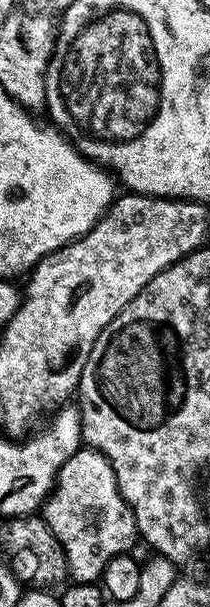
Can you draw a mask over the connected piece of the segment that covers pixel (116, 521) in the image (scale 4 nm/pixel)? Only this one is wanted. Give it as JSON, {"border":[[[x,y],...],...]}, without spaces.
{"border":[[[87,446],[79,448],[61,466],[59,474],[56,475],[56,483],[52,485],[52,491],[42,505],[42,515],[50,530],[54,530],[54,538],[62,542],[62,550],[66,550],[68,575],[77,584],[99,581],[110,558],[131,553],[132,543],[137,543],[138,540],[134,514],[118,490],[118,482],[114,478],[110,462],[101,452]]]}

